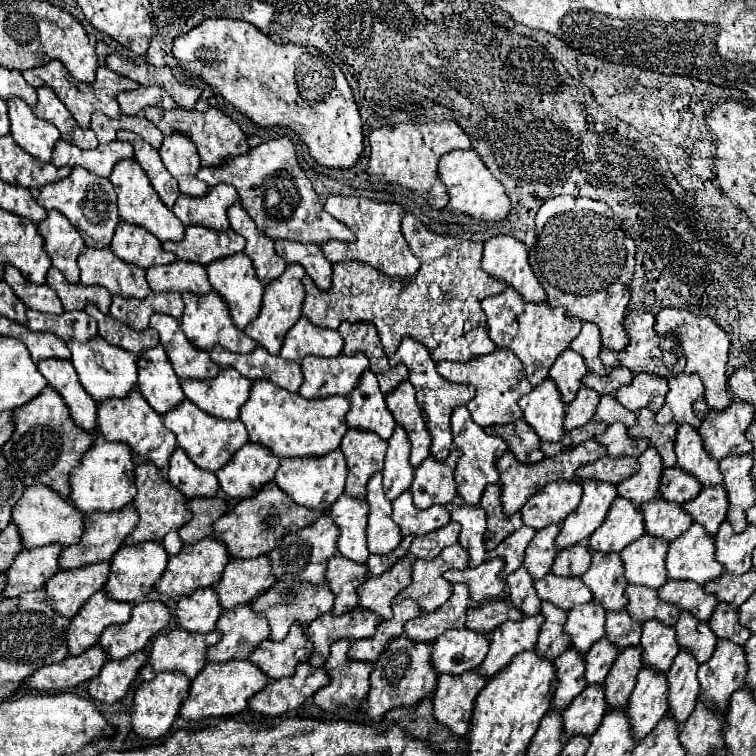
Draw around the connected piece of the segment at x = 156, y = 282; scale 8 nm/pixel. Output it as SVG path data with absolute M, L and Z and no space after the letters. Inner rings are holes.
M175 260L165 266L151 266L147 270L147 282L155 292L195 292L207 294L211 282L207 272L197 262Z

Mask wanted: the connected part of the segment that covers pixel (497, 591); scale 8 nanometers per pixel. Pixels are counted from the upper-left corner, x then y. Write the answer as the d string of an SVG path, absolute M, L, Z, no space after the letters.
M493 558L477 568L465 568L465 570L451 568L445 572L445 580L453 584L457 582L467 584L471 600L493 600L497 596L503 596L507 590L507 582L501 580L503 566L505 566L503 558Z

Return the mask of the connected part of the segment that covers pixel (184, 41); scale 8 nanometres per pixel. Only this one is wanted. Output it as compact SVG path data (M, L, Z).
M213 18L201 22L197 28L189 30L189 34L175 38L173 56L183 70L201 76L217 90L217 94L231 102L239 112L249 116L255 124L287 126L301 134L303 142L309 146L309 154L317 160L317 164L327 168L351 168L359 160L363 152L363 122L353 98L353 88L349 86L341 66L317 48L271 38L245 20Z

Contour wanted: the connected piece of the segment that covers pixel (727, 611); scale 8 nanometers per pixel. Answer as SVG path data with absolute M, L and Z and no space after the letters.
M719 602L715 612L711 614L709 626L719 638L733 640L735 644L743 644L751 636L751 630L739 624L739 608L727 602Z

